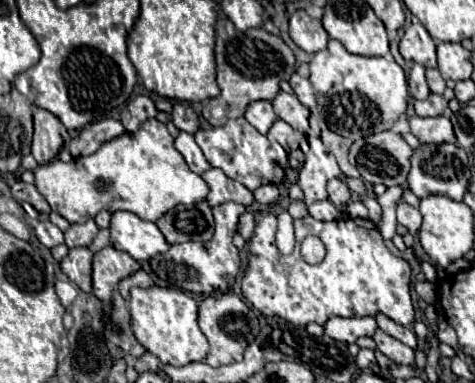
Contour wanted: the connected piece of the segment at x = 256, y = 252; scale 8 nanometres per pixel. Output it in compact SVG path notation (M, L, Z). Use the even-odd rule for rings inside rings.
M255 211L255 235L247 245L247 269L242 277L241 289L247 301L255 309L259 309L267 317L279 317L289 321L297 327L305 327L307 323L325 325L331 317L365 317L385 313L389 319L401 325L411 325L415 321L415 309L409 295L411 285L411 267L405 259L393 255L379 229L369 219L337 219L337 221L317 221L313 217L295 219L295 251L291 255L281 255L275 245L275 231L277 231L277 217L273 213ZM307 235L317 235L325 243L325 259L321 265L309 265L299 255L299 245Z

